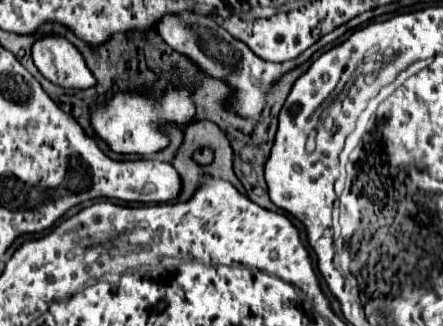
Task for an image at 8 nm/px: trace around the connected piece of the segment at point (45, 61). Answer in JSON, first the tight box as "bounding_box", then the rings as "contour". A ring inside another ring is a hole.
{"bounding_box":[32,34,96,90],"contour":[[[48,34],[36,40],[32,44],[32,60],[44,78],[62,88],[84,90],[96,82],[82,54],[64,36]]]}

